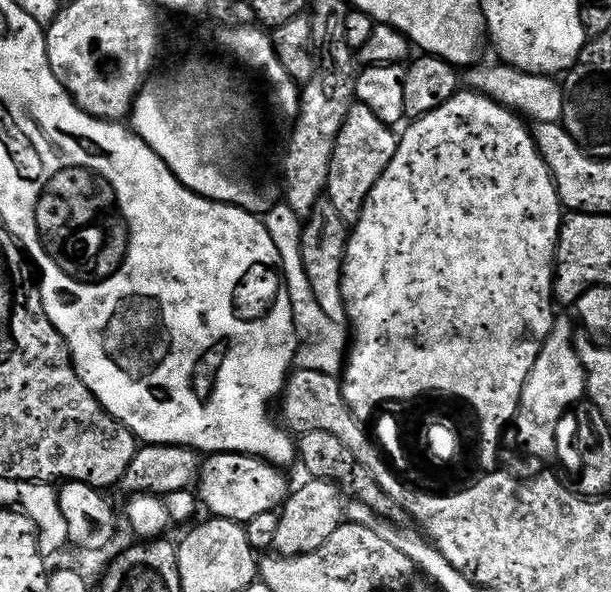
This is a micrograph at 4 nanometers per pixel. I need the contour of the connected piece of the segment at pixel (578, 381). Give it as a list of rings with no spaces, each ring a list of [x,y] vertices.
[[[558,317],[535,360],[523,388],[521,407],[517,410],[515,427],[521,437],[520,445],[529,453],[551,459],[557,450],[557,425],[565,413],[572,411],[586,397],[585,369],[579,360],[575,329],[567,319]]]

